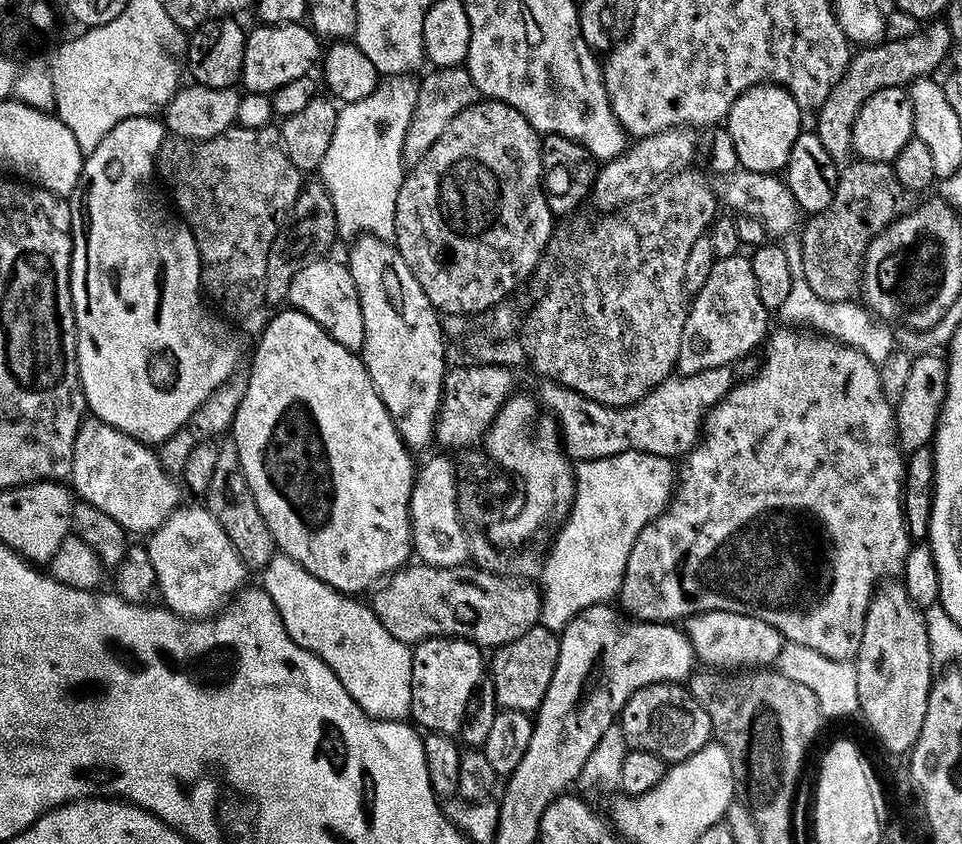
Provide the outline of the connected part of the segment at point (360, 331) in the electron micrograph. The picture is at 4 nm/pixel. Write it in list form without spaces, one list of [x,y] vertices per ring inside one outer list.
[[[325,258],[308,264],[294,278],[287,303],[295,311],[306,314],[318,326],[322,326],[322,330],[326,330],[337,342],[346,346],[346,350],[363,353],[366,326],[362,318],[358,286],[354,286],[352,271],[347,263],[335,264],[332,258]]]

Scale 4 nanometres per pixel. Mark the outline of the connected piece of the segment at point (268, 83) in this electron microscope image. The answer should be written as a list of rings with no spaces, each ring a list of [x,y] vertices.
[[[303,23],[298,24],[283,24],[282,26],[278,26],[277,28],[270,28],[267,26],[260,26],[257,27],[257,32],[249,31],[247,33],[248,38],[248,45],[246,46],[246,54],[244,55],[244,74],[242,77],[242,84],[243,87],[248,87],[247,91],[252,94],[271,94],[277,92],[279,88],[282,86],[286,86],[286,82],[294,82],[298,78],[302,78],[303,76],[309,75],[313,70],[312,67],[317,67],[318,64],[318,57],[321,55],[322,52],[322,44],[321,41],[318,39],[315,32],[312,31],[311,27],[305,26]]]

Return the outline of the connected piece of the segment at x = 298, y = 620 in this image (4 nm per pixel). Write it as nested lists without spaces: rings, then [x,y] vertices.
[[[283,554],[262,569],[262,576],[263,590],[276,604],[292,641],[327,662],[365,716],[397,722],[411,717],[413,649],[394,638],[367,603],[334,591]]]

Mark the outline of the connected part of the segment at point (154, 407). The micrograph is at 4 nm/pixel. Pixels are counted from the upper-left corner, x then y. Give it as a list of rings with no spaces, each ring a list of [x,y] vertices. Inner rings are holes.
[[[143,116],[124,120],[94,150],[84,161],[84,173],[80,175],[78,197],[73,199],[70,207],[75,220],[74,239],[72,242],[72,287],[70,289],[70,308],[76,311],[76,340],[74,336],[74,363],[80,369],[80,387],[84,390],[84,397],[88,403],[88,412],[95,419],[114,426],[119,432],[133,436],[141,444],[157,446],[164,444],[168,439],[176,438],[178,430],[182,430],[190,422],[190,418],[218,390],[227,380],[237,375],[240,364],[240,348],[232,337],[232,332],[223,324],[215,311],[207,312],[204,309],[205,301],[202,299],[202,281],[200,278],[200,251],[196,240],[192,236],[192,229],[184,223],[179,215],[174,214],[156,197],[152,189],[152,176],[157,175],[156,155],[160,153],[161,144],[156,140],[156,127],[159,119]]]

